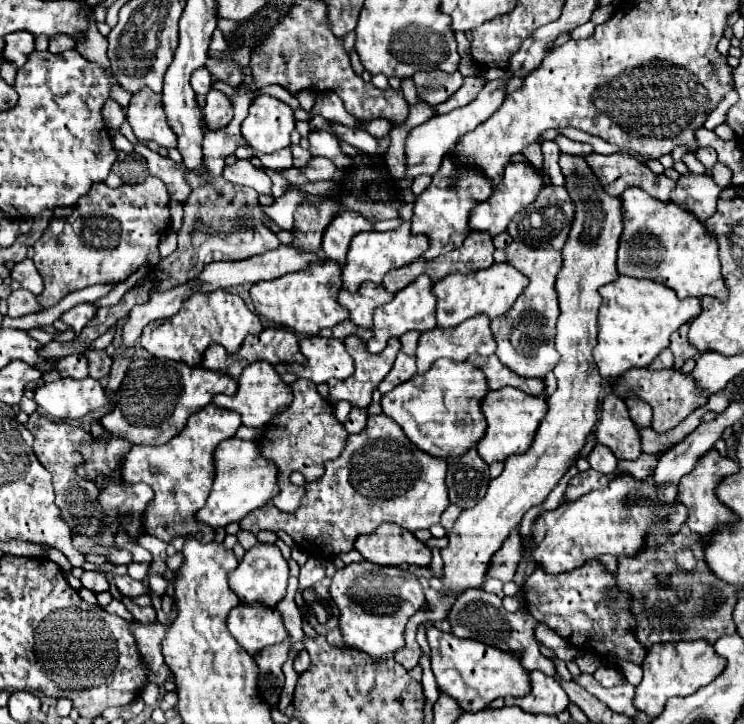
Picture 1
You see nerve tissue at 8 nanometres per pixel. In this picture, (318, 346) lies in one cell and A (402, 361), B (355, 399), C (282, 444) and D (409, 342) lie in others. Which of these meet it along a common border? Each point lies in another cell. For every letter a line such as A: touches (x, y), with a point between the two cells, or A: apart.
A: apart
B: touches (353, 364)
C: touches (309, 379)
D: apart

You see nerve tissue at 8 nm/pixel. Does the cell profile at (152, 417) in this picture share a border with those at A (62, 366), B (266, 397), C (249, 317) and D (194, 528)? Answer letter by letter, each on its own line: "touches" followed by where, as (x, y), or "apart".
A: apart
B: touches (227, 394)
C: touches (177, 360)
D: touches (173, 436)

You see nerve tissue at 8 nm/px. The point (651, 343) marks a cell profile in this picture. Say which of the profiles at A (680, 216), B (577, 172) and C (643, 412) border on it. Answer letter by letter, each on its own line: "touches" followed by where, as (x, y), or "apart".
A: touches (662, 284)
B: touches (597, 326)
C: apart

